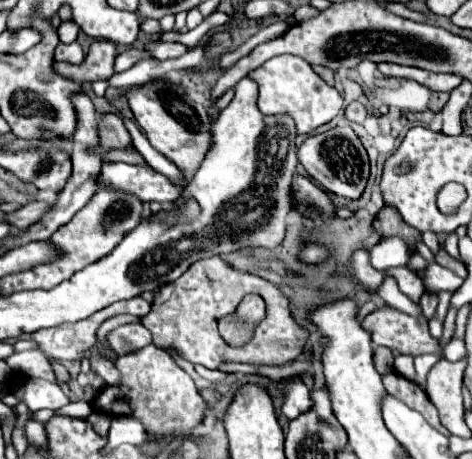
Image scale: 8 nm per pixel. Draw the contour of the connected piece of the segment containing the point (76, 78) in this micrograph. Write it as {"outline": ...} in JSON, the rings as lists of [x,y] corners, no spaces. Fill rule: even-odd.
{"outline":[[[97,40],[91,44],[81,64],[55,60],[53,70],[59,76],[69,78],[77,84],[87,84],[93,80],[109,80],[115,74],[115,58],[117,58],[117,46],[109,40]]]}

